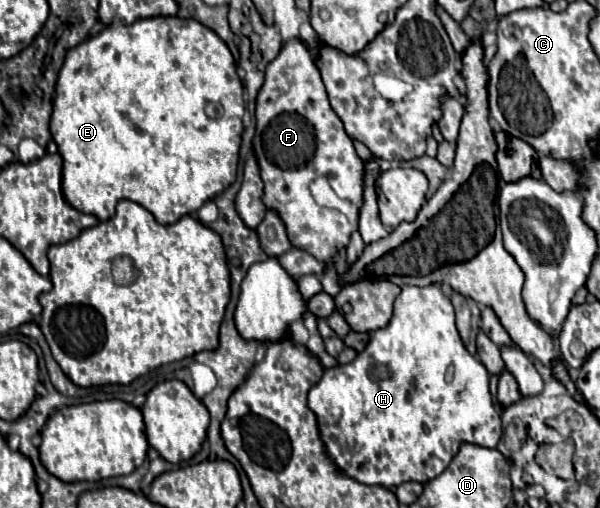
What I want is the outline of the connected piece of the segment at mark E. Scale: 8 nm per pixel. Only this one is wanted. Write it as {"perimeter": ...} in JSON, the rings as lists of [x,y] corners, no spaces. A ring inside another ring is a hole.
{"perimeter":[[[149,17],[139,19],[133,25],[123,27],[105,27],[99,35],[89,37],[87,41],[79,43],[67,53],[67,59],[59,71],[55,101],[53,101],[53,115],[51,115],[51,135],[59,147],[59,155],[63,157],[63,173],[61,173],[61,189],[65,199],[81,213],[95,215],[99,221],[107,221],[115,215],[115,205],[121,199],[131,199],[143,205],[157,223],[169,225],[179,221],[183,215],[195,213],[205,201],[213,199],[221,191],[225,191],[235,181],[237,161],[239,161],[239,145],[241,145],[241,119],[245,113],[243,101],[243,85],[237,77],[235,59],[229,47],[219,39],[217,33],[211,33],[199,21],[183,21],[179,17]],[[213,105],[213,115],[207,115],[207,107]]]}

